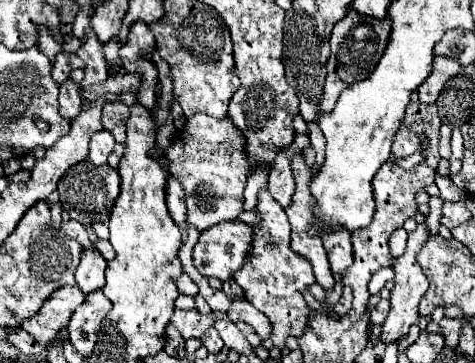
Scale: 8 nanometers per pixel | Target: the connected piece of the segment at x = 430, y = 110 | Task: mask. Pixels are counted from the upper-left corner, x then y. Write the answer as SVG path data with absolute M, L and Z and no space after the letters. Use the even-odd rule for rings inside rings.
M412 101L406 107L406 117L396 131L392 143L394 157L408 157L412 153L423 153L429 167L436 170L441 157L438 153L439 131L442 125L436 105ZM426 135L429 145L423 147L420 137Z

